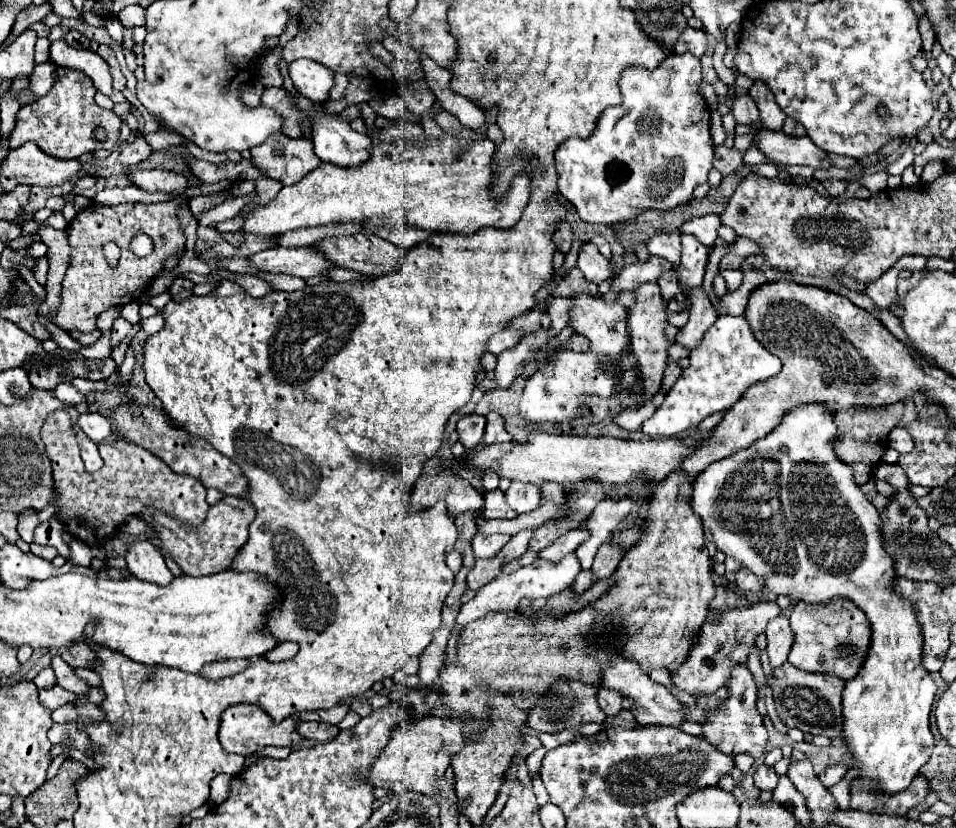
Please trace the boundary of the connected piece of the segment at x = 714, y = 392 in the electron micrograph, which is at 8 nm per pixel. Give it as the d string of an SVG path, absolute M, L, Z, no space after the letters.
M720 315L716 323L704 333L700 345L692 349L690 365L664 397L656 413L644 421L642 433L648 437L674 437L690 427L696 427L704 417L732 407L740 395L758 381L778 375L782 363L768 353L752 335L744 317Z

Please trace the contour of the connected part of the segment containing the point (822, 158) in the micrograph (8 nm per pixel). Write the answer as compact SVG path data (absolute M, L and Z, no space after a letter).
M758 129L754 133L756 147L774 163L810 165L812 169L832 167L830 157L810 137L788 137L782 131Z

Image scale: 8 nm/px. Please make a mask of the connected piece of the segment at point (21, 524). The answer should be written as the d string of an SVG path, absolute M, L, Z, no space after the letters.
M28 509L28 511L20 513L20 517L18 517L18 535L20 535L22 541L32 543L36 527L38 527L38 513L36 511Z

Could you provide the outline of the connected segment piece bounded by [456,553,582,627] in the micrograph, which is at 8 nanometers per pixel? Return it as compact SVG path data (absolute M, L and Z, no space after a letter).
M566 555L560 563L548 563L548 561L534 561L532 565L528 567L522 567L518 569L516 573L512 575L506 575L502 573L500 577L496 577L492 583L480 587L476 591L476 597L470 599L468 603L462 605L458 617L456 617L456 623L460 627L466 627L470 621L476 621L480 617L484 617L488 611L516 611L518 609L518 603L520 599L528 597L528 599L538 599L538 597L550 597L554 593L560 593L564 589L568 589L574 581L574 577L580 573L580 565L578 565L578 559L576 555Z

